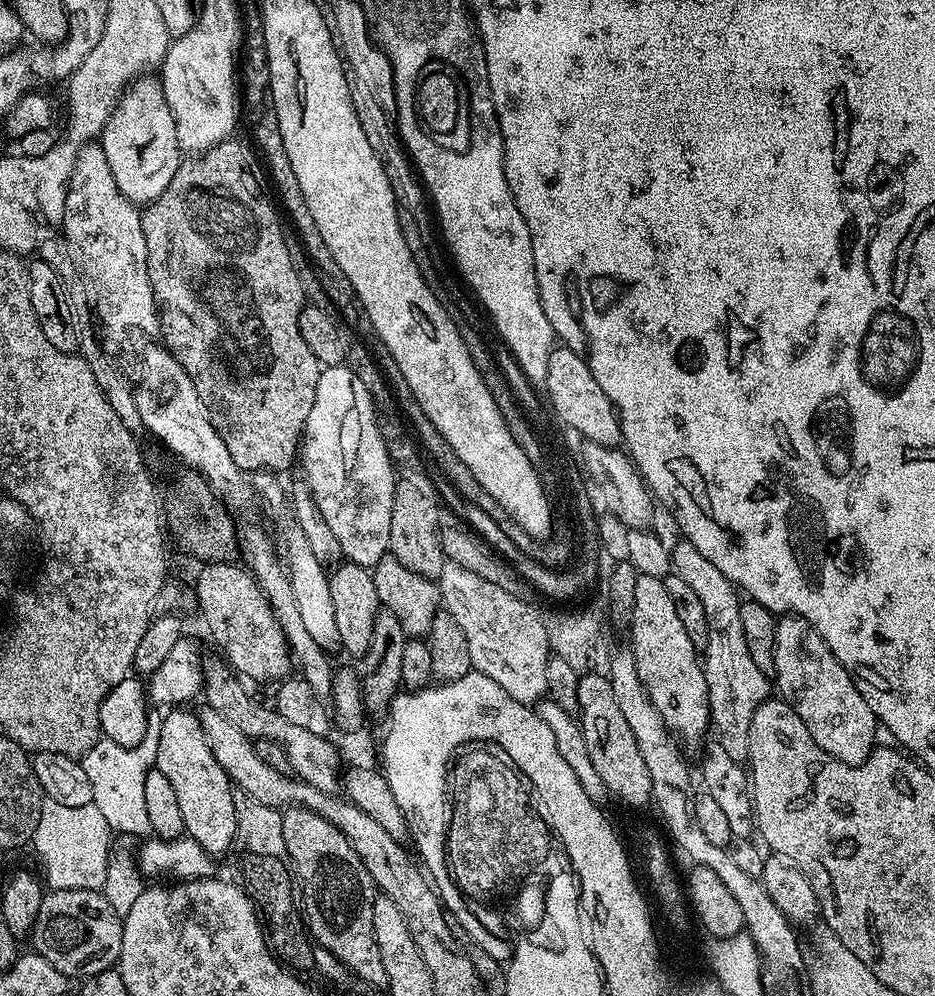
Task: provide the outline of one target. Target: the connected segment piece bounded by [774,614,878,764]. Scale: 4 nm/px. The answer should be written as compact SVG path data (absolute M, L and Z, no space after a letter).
M784 614L776 621L776 633L774 634L774 670L776 675L774 677L774 684L780 687L779 695L791 706L794 714L798 714L798 718L802 718L802 722L806 722L806 730L810 730L810 738L814 738L814 742L822 750L826 750L828 756L838 758L847 764L861 764L866 762L866 758L871 754L872 749L877 747L878 740L876 740L876 728L878 732L878 721L876 716L870 710L868 699L864 697L858 690L854 677L844 669L842 662L838 662L838 658L834 658L834 654L830 650L830 646L826 646L826 642L822 638L822 634L818 634L818 630L810 622L806 622L801 616L794 616L791 614Z

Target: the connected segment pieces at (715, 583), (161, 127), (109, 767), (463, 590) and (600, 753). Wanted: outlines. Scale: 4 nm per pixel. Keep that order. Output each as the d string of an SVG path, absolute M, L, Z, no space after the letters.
M683 538L671 545L672 572L682 578L698 594L706 613L706 646L702 649L704 677L708 687L708 705L710 706L711 727L716 728L714 740L722 744L730 758L739 762L747 761L750 750L750 722L754 722L754 710L769 699L769 677L754 666L754 658L750 658L750 650L746 646L746 634L742 634L741 593L735 584L729 582L726 574L709 562L694 542Z
M142 75L128 85L98 137L118 190L128 200L148 204L165 192L182 163L173 112L165 102L159 79L150 77Z
M156 706L149 709L146 734L143 735L138 750L122 747L113 739L106 739L102 736L90 751L81 757L83 770L89 776L92 785L92 803L96 809L101 811L102 818L106 819L108 827L119 835L140 838L151 833L146 811L144 782L157 760L165 715L163 707Z
M445 563L442 574L438 581L440 585L440 599L442 601L443 611L449 612L458 626L462 628L462 633L466 636L466 643L470 648L470 658L472 659L472 667L475 671L486 674L486 678L494 678L494 682L498 682L498 686L502 686L502 690L506 690L506 694L510 694L510 698L514 698L518 702L532 706L537 702L545 699L548 684L547 684L547 664L550 659L550 651L548 647L548 636L546 629L542 624L542 616L539 611L532 609L527 599L510 594L506 590L502 590L499 586L493 586L490 582L486 582L486 578L478 578L478 574L474 574L470 570L462 570L462 566L457 564Z
M592 673L581 675L578 682L578 723L584 732L586 750L590 752L590 762L598 770L602 782L606 782L609 793L614 794L624 804L632 808L649 807L652 798L650 773L646 770L634 733L617 705L611 682L607 675Z

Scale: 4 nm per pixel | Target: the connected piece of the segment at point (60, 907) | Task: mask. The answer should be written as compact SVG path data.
M52 890L45 895L42 906L38 910L38 918L32 927L30 941L32 940L31 947L34 951L42 958L46 958L46 962L50 962L50 966L54 966L62 975L69 978L75 976L87 978L105 972L119 961L123 929L123 919L115 912L102 891Z

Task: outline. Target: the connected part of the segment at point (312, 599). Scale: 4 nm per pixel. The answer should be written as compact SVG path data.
M255 472L251 475L251 487L262 498L265 508L274 516L278 516L276 522L276 534L274 533L275 551L283 561L287 576L291 582L292 594L296 600L299 615L304 629L327 654L334 654L341 649L341 639L338 633L338 625L335 623L334 602L331 601L327 569L321 561L315 557L306 534L303 533L295 516L288 513L288 496L286 488L280 484L281 480L272 472Z

